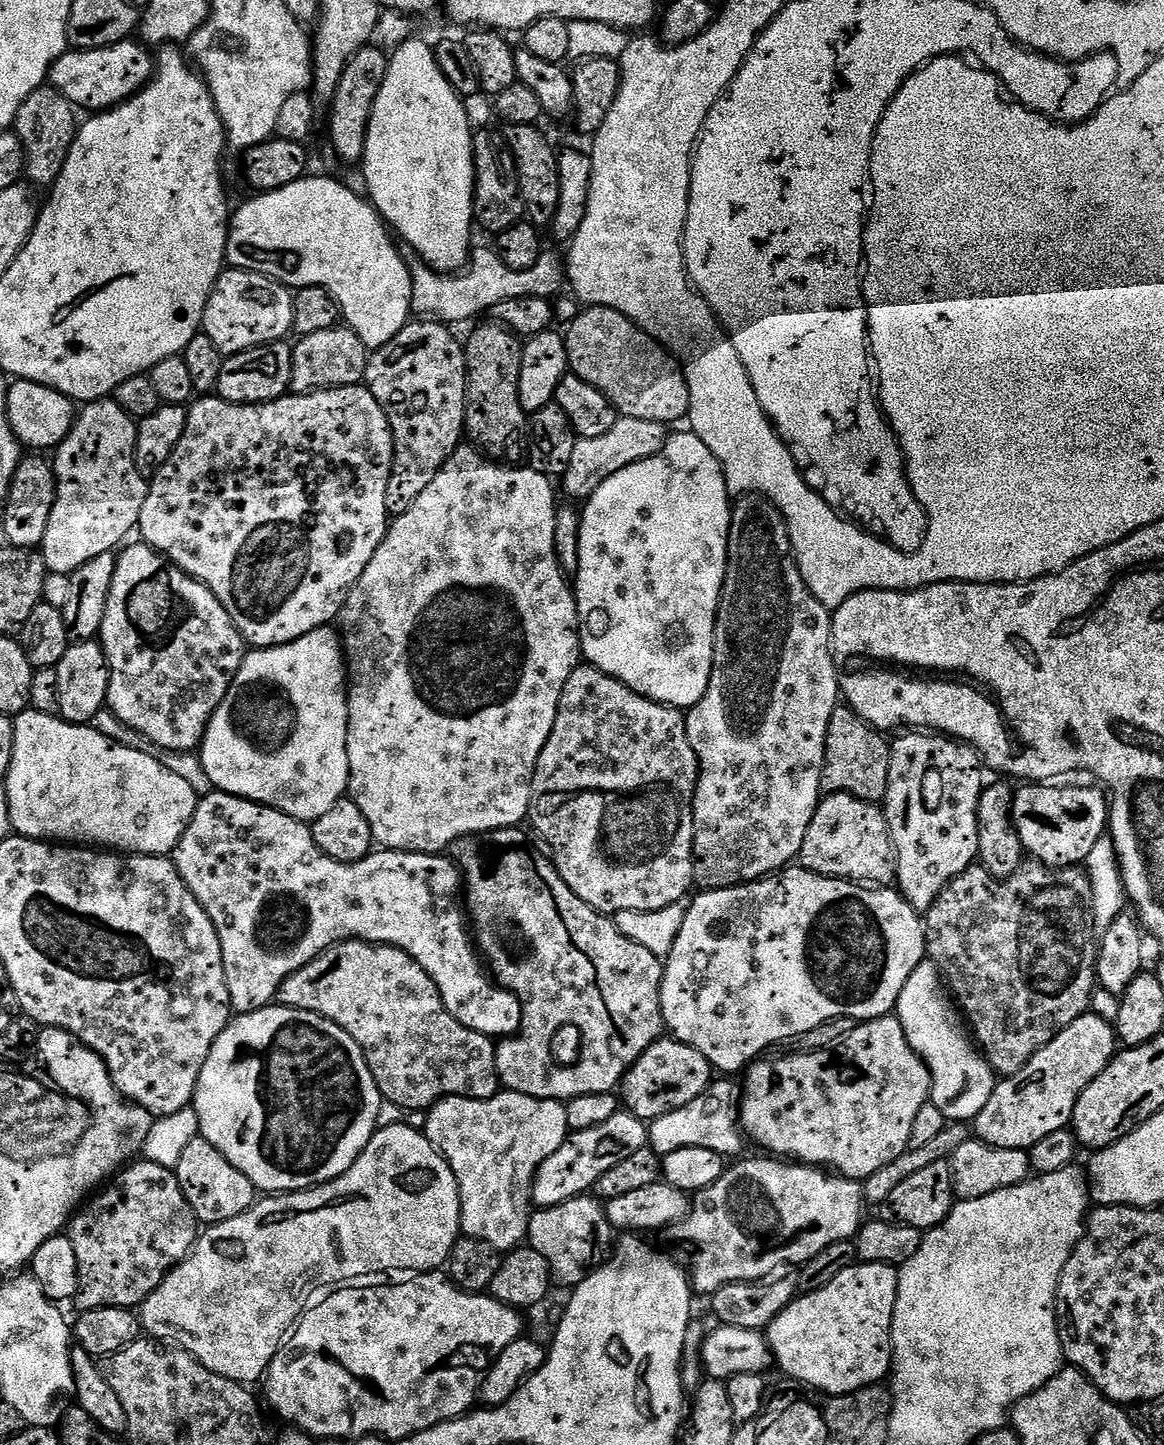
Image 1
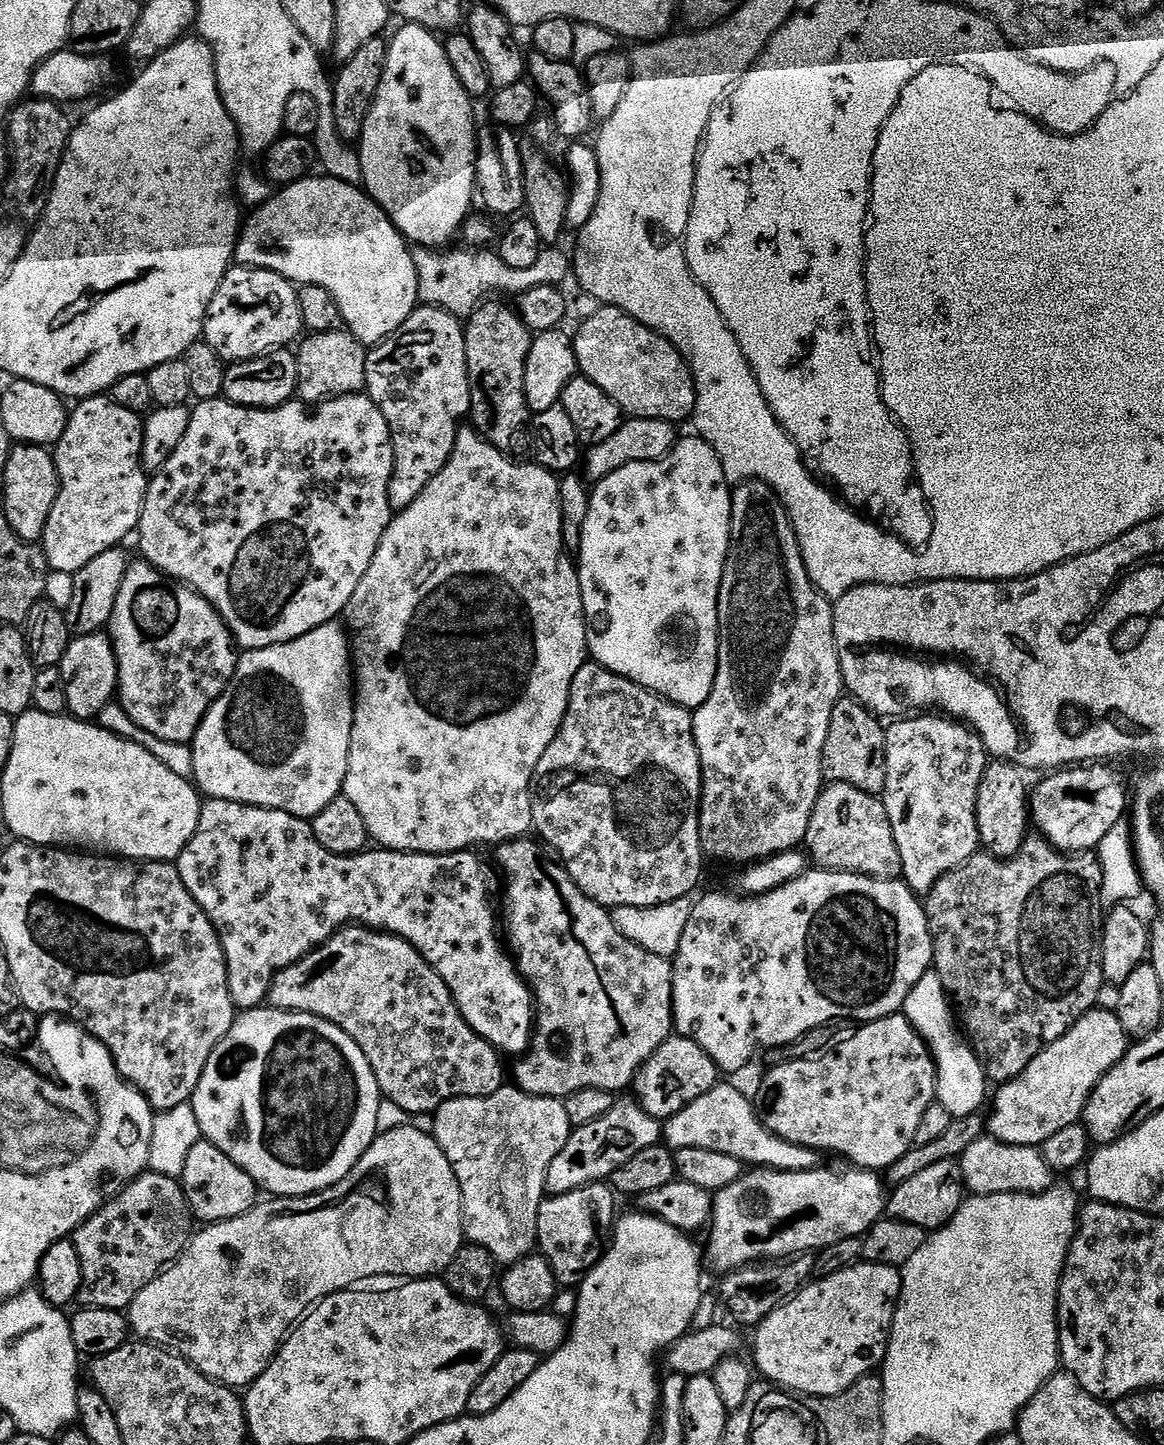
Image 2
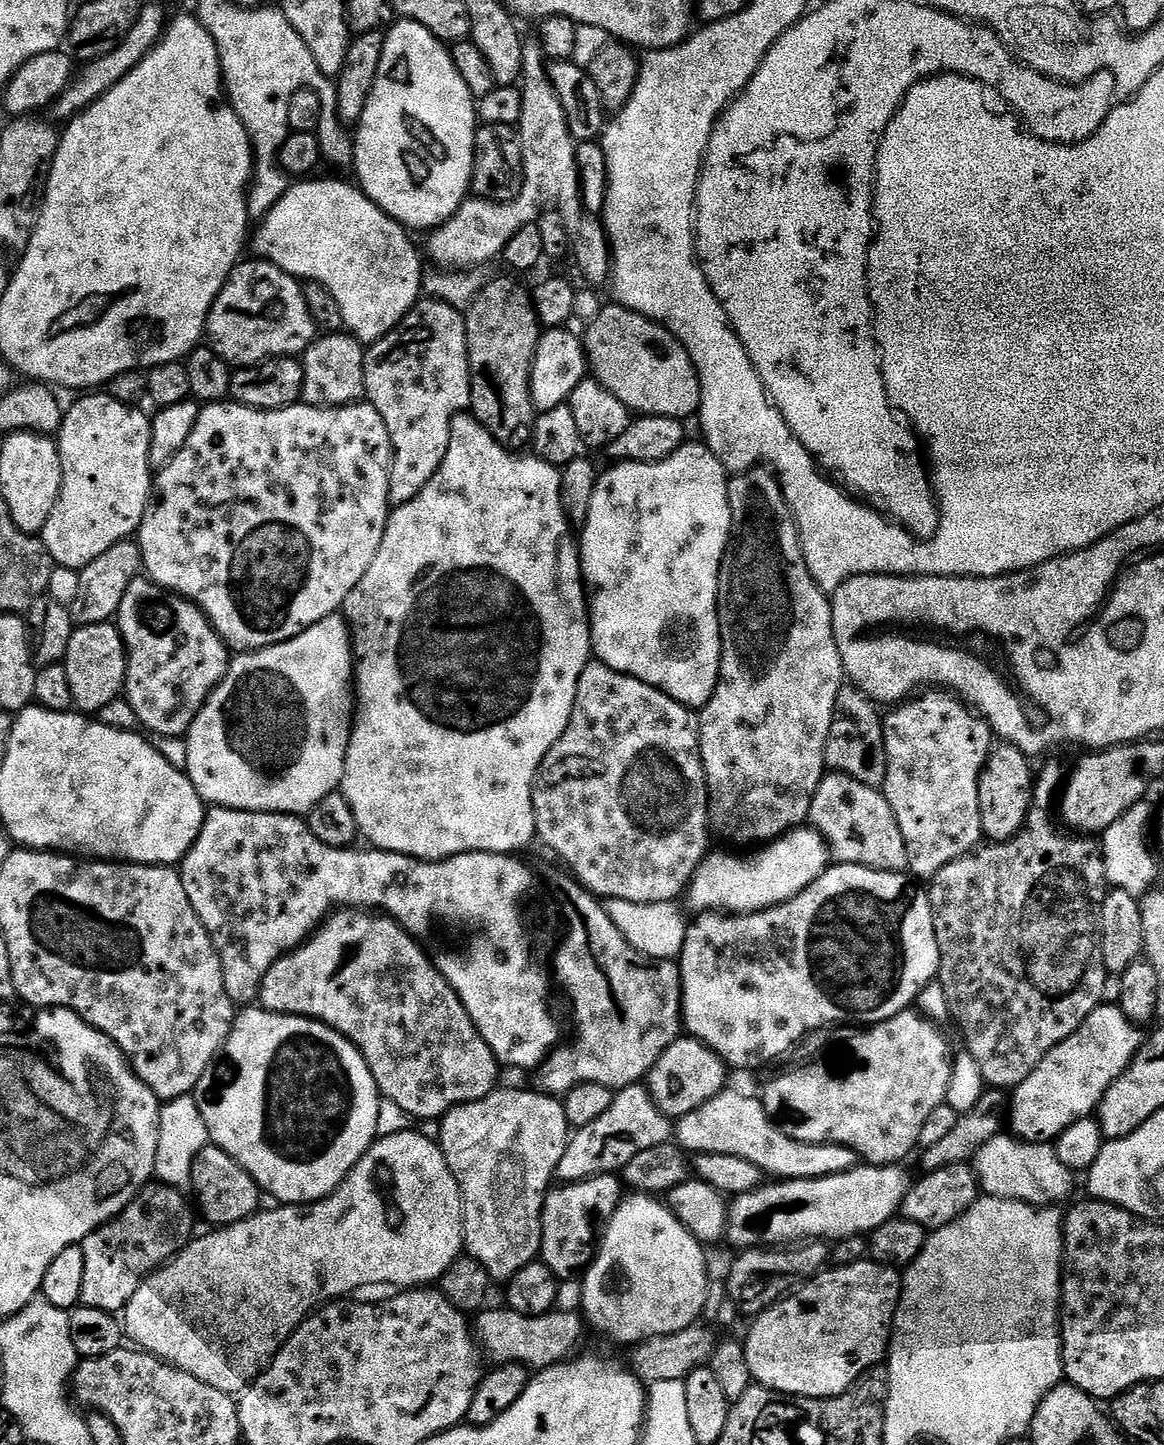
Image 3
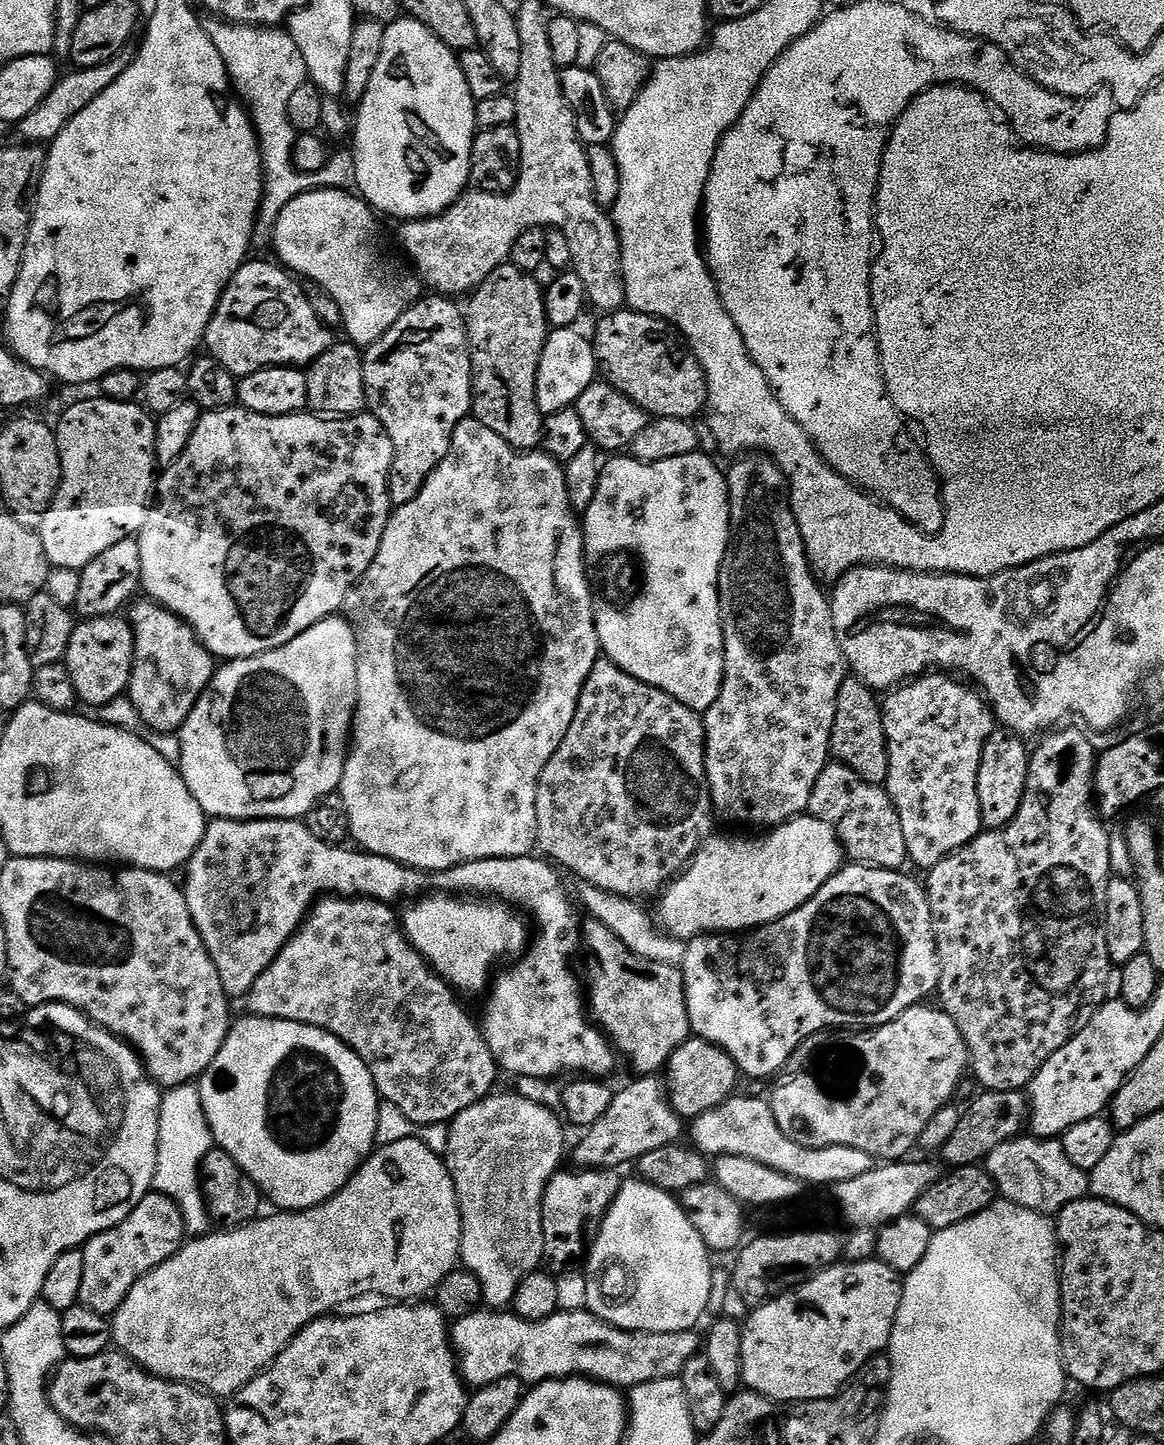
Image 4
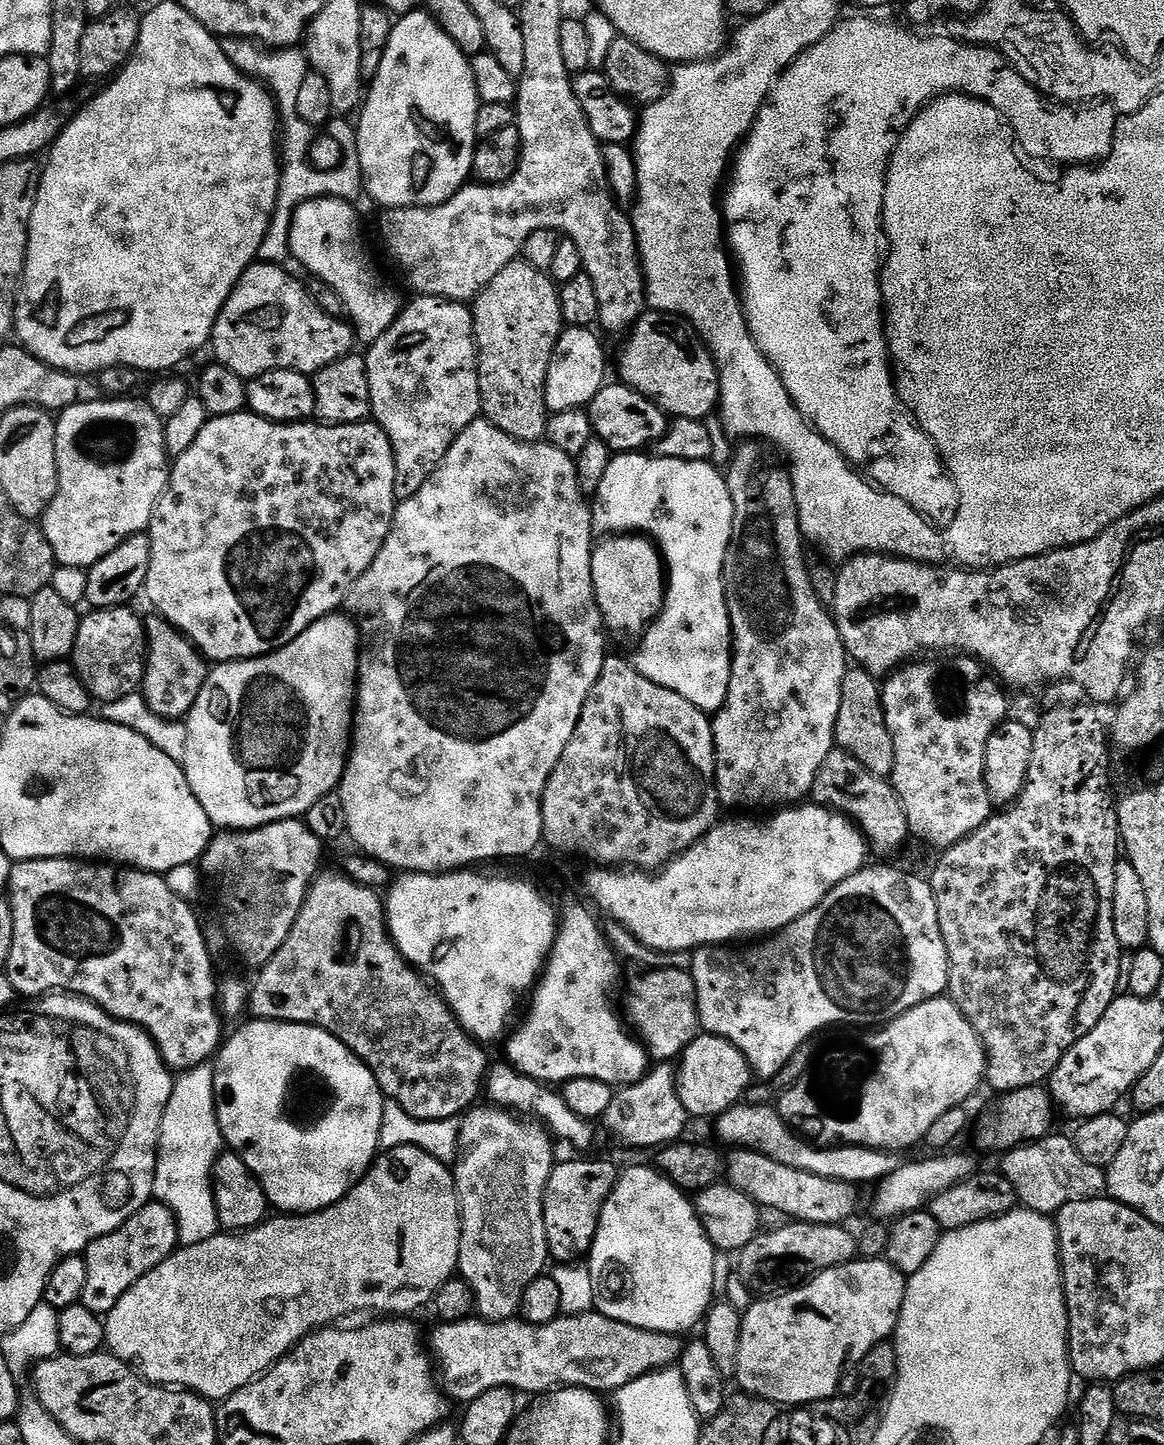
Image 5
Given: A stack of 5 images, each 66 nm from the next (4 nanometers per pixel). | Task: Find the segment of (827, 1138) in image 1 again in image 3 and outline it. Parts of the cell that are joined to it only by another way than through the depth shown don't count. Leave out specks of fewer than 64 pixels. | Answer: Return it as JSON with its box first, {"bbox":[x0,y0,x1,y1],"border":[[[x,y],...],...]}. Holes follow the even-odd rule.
{"bbox":[762,1010,954,1166],"border":[[[916,1010],[900,1012],[894,1018],[865,1027],[863,1030],[857,1031],[860,1033],[848,1044],[849,1050],[852,1051],[852,1072],[840,1072],[835,1076],[826,1065],[820,1064],[821,1062],[813,1062],[807,1066],[796,1066],[793,1072],[784,1072],[777,1080],[772,1080],[765,1086],[764,1093],[762,1093],[764,1108],[769,1116],[778,1121],[785,1134],[798,1142],[806,1142],[807,1144],[841,1144],[850,1150],[854,1150],[857,1157],[868,1166],[899,1165],[904,1162],[900,1160],[906,1159],[912,1151],[917,1151],[918,1133],[922,1131],[922,1126],[926,1123],[926,1117],[934,1111],[934,1106],[945,1103],[948,1098],[954,1051],[952,1052],[951,1046],[948,1045],[947,1038],[940,1033],[940,1028],[941,1025],[939,1023],[929,1020],[927,1016]]]}

